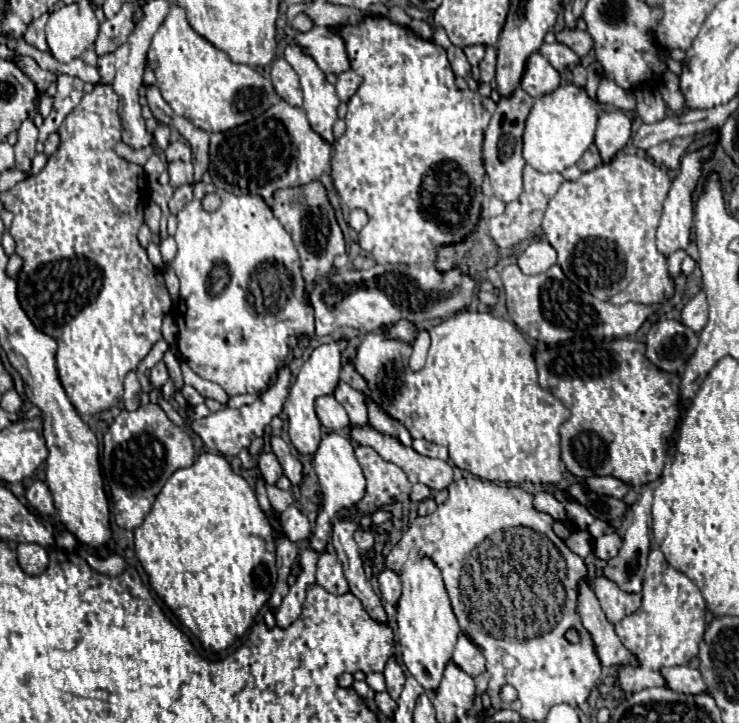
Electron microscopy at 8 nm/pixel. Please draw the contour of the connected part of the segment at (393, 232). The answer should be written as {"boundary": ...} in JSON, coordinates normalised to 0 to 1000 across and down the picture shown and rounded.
{"boundary":[[[495,22],[484,33],[460,36],[457,44],[465,55],[474,91],[482,102],[490,105],[490,116],[482,124],[482,130],[471,138],[471,158],[465,163],[468,166],[468,185],[452,196],[452,213],[449,213],[452,257],[455,257],[463,279],[471,288],[495,290],[501,304],[493,313],[493,318],[487,318],[487,340],[498,351],[503,351],[503,357],[512,365],[528,365],[528,362],[539,362],[539,365],[587,365],[593,337],[622,335],[647,313],[647,302],[650,302],[650,293],[652,293],[652,277],[655,277],[652,260],[650,260],[652,257],[652,243],[655,243],[652,194],[655,194],[655,180],[658,180],[663,163],[668,160],[671,144],[663,136],[650,133],[650,127],[620,124],[620,119],[614,116],[614,100],[612,100],[612,94],[606,89],[606,80],[604,80],[604,69],[598,64],[593,64],[590,58],[585,58],[585,55],[574,55],[574,53],[563,50],[555,39],[547,39],[547,36],[539,36],[539,33],[528,30],[520,22]]]}

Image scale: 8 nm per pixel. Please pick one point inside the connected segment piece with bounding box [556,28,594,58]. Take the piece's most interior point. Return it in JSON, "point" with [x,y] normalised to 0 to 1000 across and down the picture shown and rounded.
{"point":[782,55]}

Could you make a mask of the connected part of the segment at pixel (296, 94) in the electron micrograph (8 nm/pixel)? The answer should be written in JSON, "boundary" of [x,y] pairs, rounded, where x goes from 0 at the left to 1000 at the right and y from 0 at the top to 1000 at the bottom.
{"boundary":[[[373,80],[368,86],[365,108],[368,108],[368,116],[373,122],[373,130],[384,141],[390,141],[395,147],[409,147],[409,122],[406,122],[403,102],[384,80]]]}

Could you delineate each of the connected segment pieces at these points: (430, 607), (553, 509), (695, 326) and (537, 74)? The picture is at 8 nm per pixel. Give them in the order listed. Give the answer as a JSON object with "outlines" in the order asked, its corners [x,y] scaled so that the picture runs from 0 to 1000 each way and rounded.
{"outlines":[[[[555,766],[541,794],[544,824],[539,830],[539,888],[544,896],[544,913],[552,929],[566,941],[579,963],[587,963],[604,918],[612,913],[617,882],[622,877],[620,858],[612,846],[609,827],[604,822],[595,788],[585,775]]],[[[728,680],[728,683],[723,683],[723,703],[725,703],[728,708],[742,708],[742,714],[747,714],[750,719],[758,719],[758,722],[766,719],[760,694],[755,694],[755,692],[752,692],[747,683],[742,683],[742,680]]],[[[945,404],[923,429],[923,448],[936,454],[942,462],[947,462],[947,456],[953,454],[953,448],[958,445],[958,418],[953,404]]],[[[720,75],[712,86],[712,100],[706,108],[706,124],[712,124],[720,136],[750,127],[758,119],[758,102],[744,91],[733,75]]]]}

